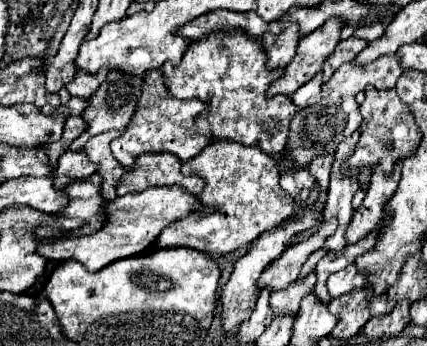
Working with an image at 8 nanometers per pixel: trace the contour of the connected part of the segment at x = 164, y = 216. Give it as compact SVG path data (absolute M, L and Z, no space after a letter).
M166 186L166 188L146 188L144 192L134 192L126 196L118 196L104 204L104 226L88 236L80 238L58 238L48 244L40 244L38 252L50 262L64 262L64 260L78 260L90 272L98 272L100 268L108 266L110 262L136 256L150 248L156 236L166 228L170 222L184 218L192 210L200 210L200 202L196 196L188 194L180 186Z

